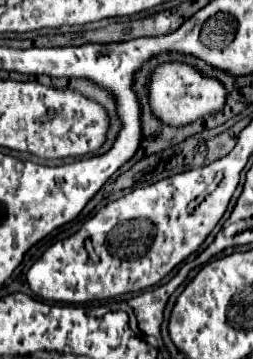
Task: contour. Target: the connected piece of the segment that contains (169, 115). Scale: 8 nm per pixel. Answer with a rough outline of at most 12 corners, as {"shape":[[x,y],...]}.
{"shape":[[185,63],[159,65],[149,103],[165,125],[225,105],[225,87]]}

